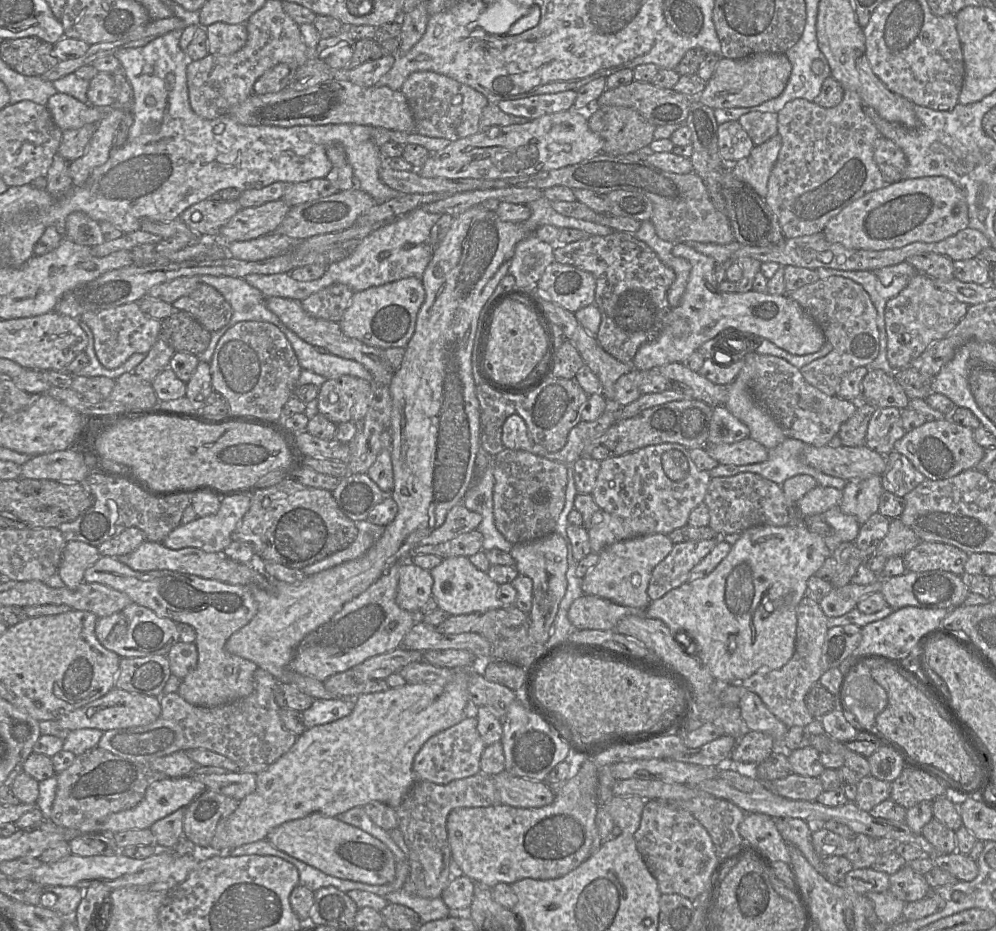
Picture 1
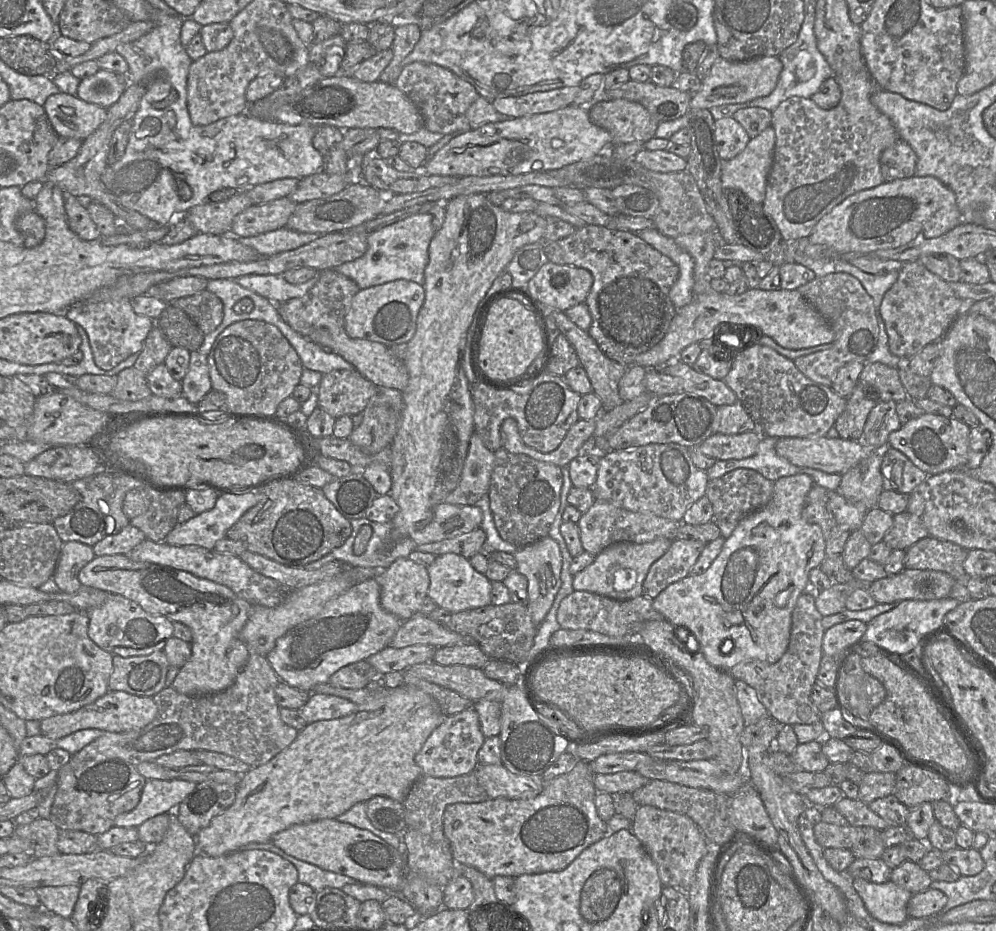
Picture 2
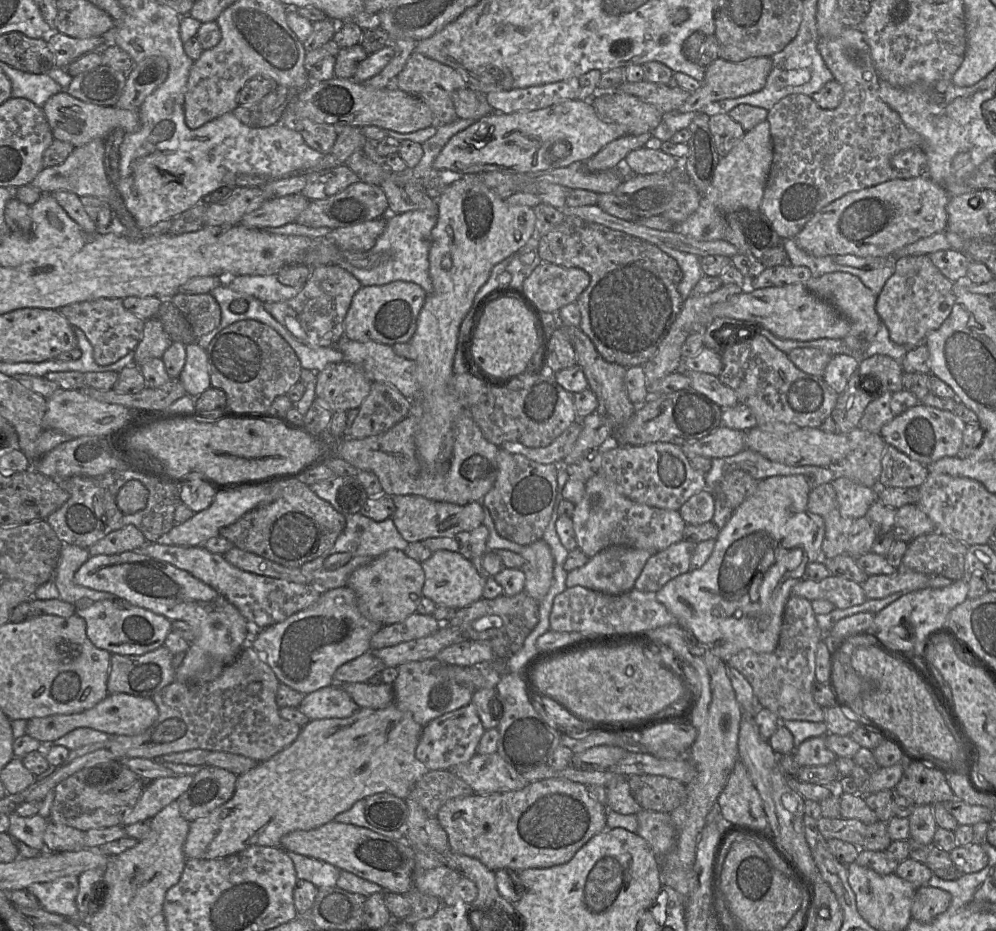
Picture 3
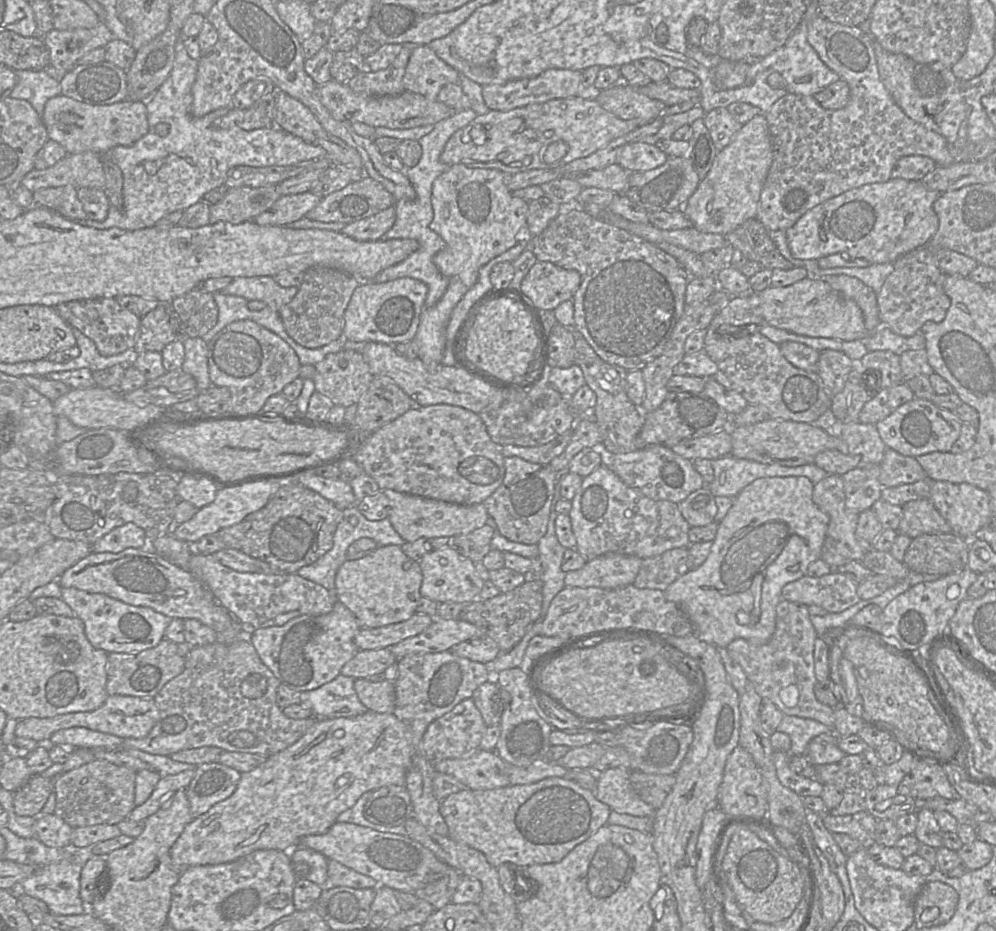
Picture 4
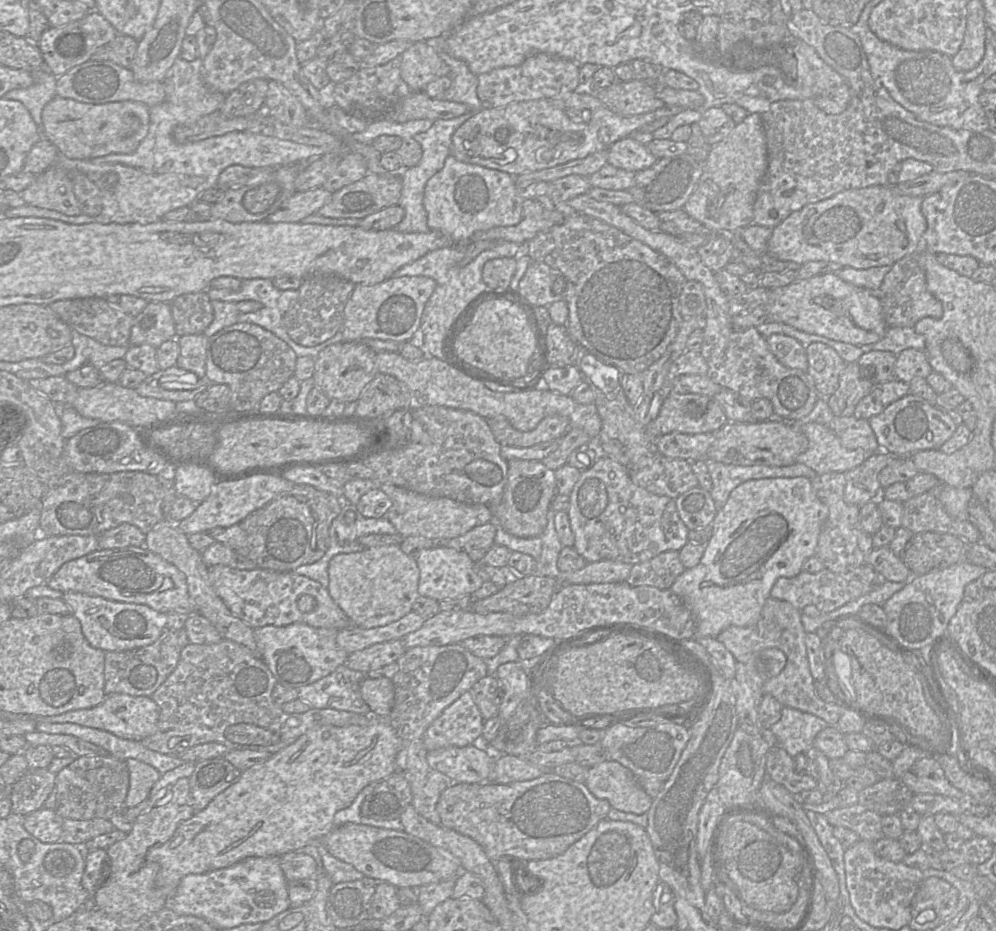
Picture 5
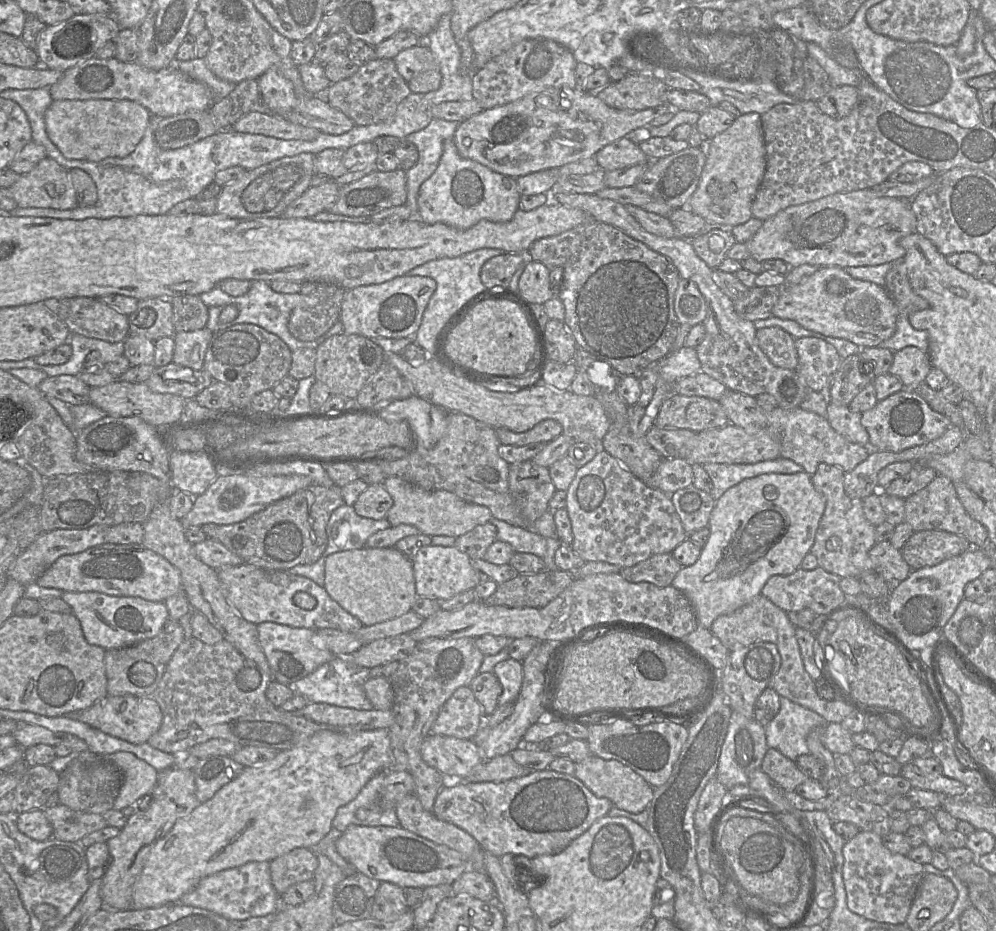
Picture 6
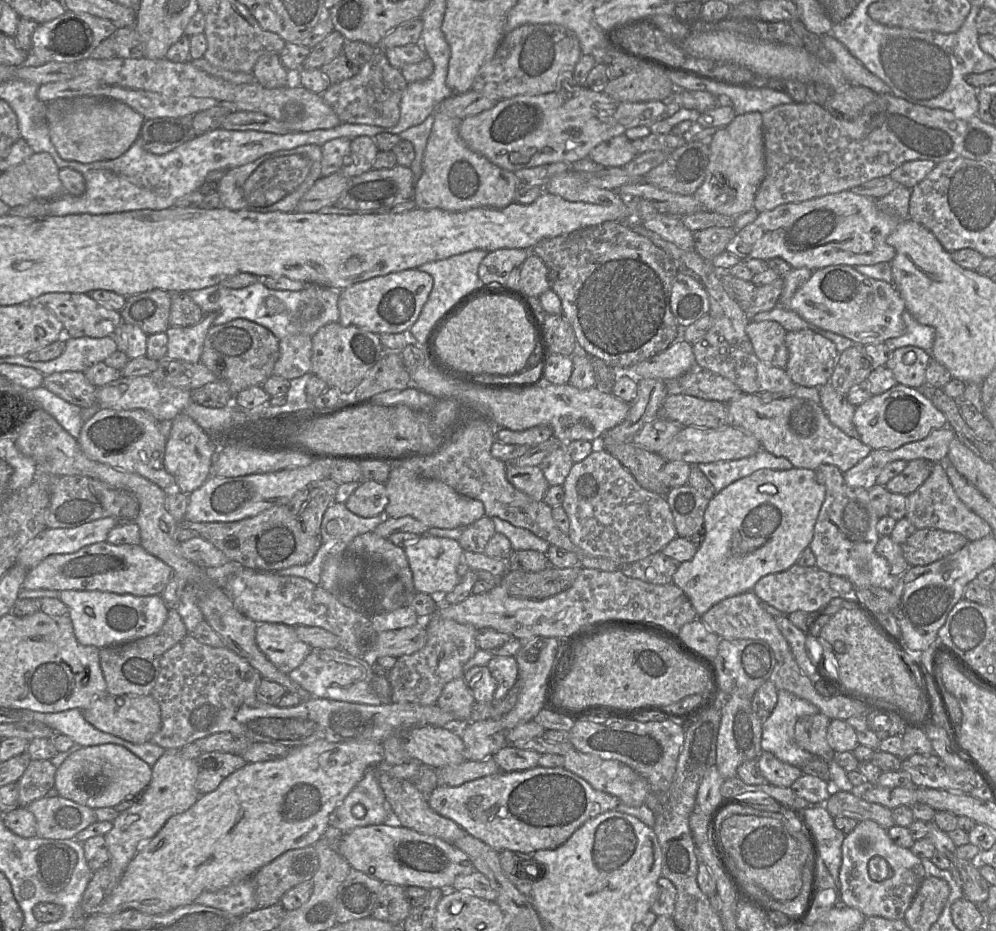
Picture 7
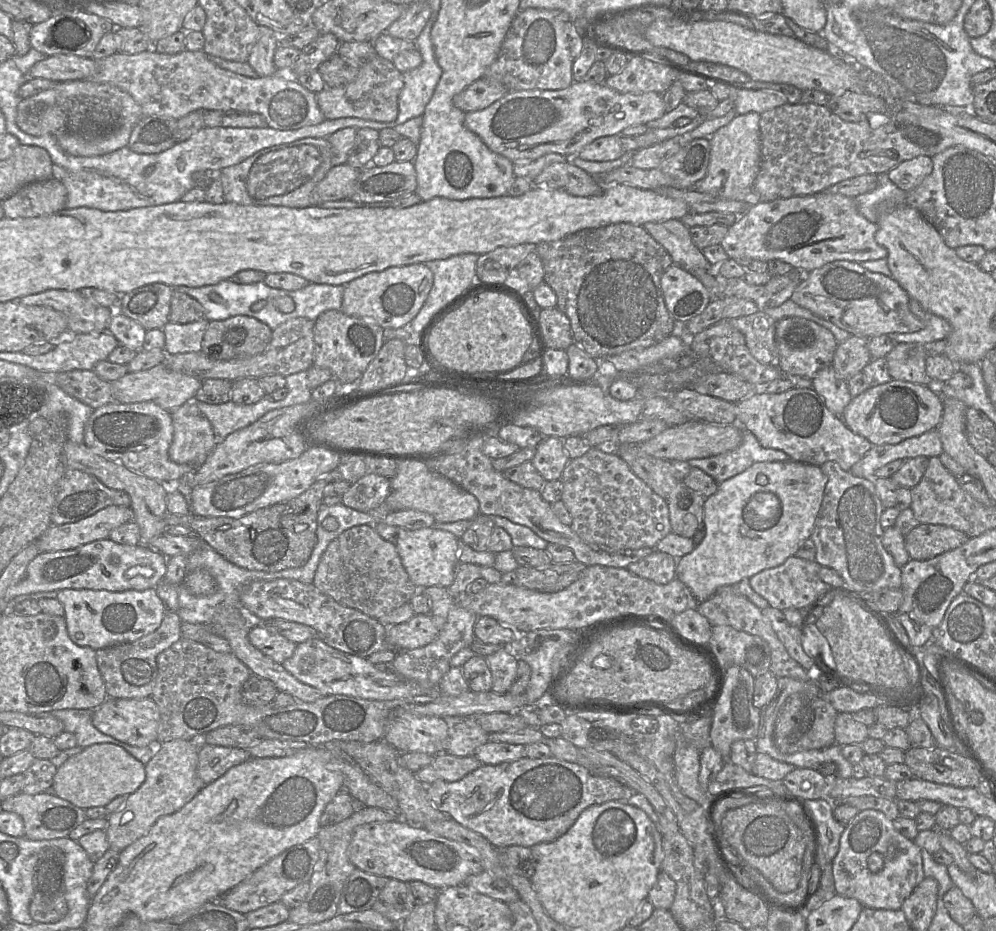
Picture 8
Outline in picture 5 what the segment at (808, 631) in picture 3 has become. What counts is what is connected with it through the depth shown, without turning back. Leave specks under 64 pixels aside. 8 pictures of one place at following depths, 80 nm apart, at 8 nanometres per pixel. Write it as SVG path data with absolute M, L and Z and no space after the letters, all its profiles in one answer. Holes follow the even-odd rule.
M769 597L762 608L759 620L748 626L730 626L723 630L717 639L734 655L738 662L747 662L750 657L763 649L777 648L787 656L782 672L769 679L763 686L764 694L772 695L783 707L791 707L813 714L830 726L835 726L847 707L836 703L827 703L820 699L815 691L815 680L811 674L807 658L805 631L801 621L802 611L787 601Z

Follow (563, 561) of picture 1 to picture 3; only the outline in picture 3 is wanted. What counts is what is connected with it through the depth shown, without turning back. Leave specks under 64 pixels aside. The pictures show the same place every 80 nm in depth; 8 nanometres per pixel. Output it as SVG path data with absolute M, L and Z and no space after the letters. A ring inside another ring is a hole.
M542 539L524 546L520 555L524 559L521 570L525 574L524 591L540 602L553 583L554 558L549 545Z

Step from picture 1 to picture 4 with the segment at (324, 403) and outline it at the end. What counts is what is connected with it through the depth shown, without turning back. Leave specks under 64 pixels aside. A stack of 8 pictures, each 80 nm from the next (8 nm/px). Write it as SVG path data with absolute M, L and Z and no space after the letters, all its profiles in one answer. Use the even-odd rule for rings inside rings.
M342 349L328 354L315 365L315 390L331 400L333 405L348 407L357 404L373 380L369 365L365 362L360 349Z

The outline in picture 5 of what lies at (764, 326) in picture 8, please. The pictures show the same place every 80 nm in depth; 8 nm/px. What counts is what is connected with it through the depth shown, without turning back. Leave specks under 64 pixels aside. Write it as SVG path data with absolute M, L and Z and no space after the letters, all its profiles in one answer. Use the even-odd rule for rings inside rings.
M772 334L766 341L769 350L782 365L806 372L808 368L806 348L800 342L783 334Z

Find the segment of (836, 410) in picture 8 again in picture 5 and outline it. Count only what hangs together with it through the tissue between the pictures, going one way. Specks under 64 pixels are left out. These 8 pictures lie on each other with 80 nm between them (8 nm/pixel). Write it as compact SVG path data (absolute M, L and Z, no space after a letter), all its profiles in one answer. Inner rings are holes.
M853 415L834 416L829 427L847 449L862 449L869 455L880 450L875 433L866 419L858 419Z

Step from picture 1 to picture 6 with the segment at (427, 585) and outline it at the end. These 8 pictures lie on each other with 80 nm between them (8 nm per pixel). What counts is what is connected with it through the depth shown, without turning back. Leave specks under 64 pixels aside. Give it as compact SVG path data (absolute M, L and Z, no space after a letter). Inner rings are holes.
M365 547L329 555L325 562L324 588L363 626L372 626L406 614L412 610L417 598L413 563L396 547Z

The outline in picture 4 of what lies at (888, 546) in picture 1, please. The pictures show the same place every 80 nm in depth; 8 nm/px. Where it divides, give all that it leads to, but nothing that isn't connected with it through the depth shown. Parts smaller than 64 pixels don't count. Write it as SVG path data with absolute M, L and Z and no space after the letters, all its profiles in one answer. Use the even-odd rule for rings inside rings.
M929 498L907 502L902 506L898 534L914 539L923 534L950 534L952 529Z

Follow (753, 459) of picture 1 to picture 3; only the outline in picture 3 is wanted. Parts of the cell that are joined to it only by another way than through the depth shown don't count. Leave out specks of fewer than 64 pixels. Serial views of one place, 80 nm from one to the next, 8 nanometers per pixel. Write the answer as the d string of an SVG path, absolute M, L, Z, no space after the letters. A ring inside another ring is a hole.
M721 425L713 433L681 445L686 456L704 456L710 459L733 456L746 448L745 431Z

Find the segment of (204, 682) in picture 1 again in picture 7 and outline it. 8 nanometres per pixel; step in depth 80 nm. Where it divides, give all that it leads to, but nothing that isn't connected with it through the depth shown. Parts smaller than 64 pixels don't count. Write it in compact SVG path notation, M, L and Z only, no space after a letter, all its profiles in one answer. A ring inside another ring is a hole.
M104 541L82 547L75 553L46 557L28 570L22 589L104 591L151 596L161 595L173 576L174 571L170 566L146 551L140 544L115 545Z

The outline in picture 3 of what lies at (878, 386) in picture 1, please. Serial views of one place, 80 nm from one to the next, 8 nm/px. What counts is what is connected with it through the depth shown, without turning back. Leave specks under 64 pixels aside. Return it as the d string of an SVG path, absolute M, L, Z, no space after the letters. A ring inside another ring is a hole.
M877 354L863 359L859 363L857 372L863 376L864 390L865 387L873 387L866 381L878 380L880 382L879 396L884 392L894 393L904 389L902 382L904 371L901 362L889 356Z

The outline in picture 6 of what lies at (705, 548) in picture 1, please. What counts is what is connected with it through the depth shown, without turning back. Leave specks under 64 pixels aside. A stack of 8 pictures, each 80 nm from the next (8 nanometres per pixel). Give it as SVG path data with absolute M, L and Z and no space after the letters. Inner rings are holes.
M663 553L653 555L631 567L621 568L620 574L628 582L649 582L657 587L666 587L672 584L682 567L672 553Z

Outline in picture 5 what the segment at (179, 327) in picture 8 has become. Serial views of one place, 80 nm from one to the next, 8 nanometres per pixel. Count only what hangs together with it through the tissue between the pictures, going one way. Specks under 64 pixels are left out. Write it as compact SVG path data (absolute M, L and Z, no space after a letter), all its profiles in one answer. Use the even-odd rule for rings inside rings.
M204 333L177 337L180 353L176 361L179 368L194 372L200 378L206 378L206 353L208 337Z

